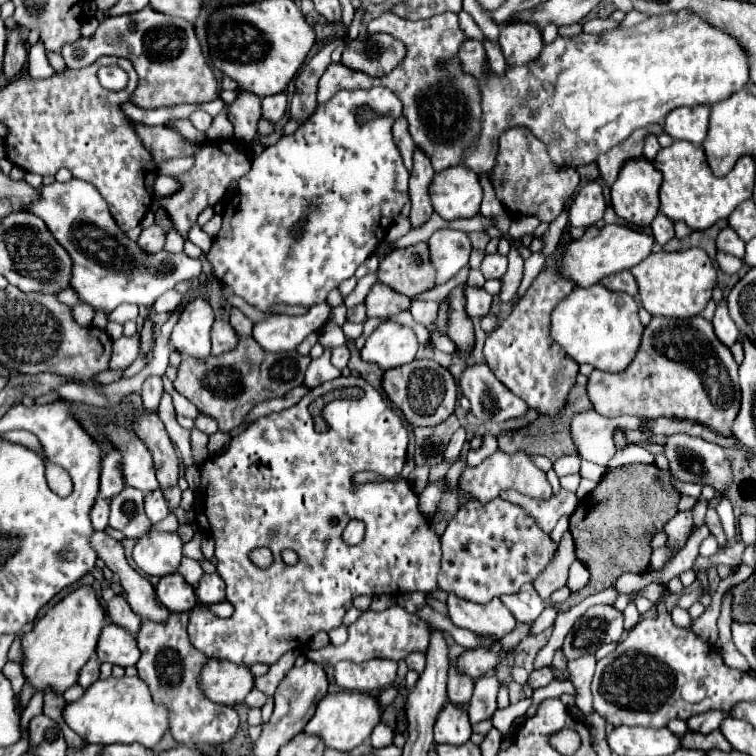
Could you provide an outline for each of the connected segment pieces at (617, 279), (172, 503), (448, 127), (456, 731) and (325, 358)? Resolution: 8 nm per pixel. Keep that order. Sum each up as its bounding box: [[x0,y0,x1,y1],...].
[[601,270,639,298],[163,486,181,508],[317,12,481,172],[435,700,473,746],[303,350,341,390]]

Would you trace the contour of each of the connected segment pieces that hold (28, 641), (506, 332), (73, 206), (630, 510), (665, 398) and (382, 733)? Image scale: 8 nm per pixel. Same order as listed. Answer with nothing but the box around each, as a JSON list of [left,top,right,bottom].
[[21,586,105,694],[485,260,579,414],[23,178,201,314],[557,464,681,612],[587,318,741,438],[371,724,393,748]]

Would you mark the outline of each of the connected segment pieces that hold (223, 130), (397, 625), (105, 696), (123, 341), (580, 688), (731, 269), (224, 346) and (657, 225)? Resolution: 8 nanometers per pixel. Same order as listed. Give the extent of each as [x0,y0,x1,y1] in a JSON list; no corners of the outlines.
[[207,114,233,140],[305,606,429,666],[63,676,169,748],[109,334,139,370],[567,656,595,714],[717,254,743,274],[211,320,237,354],[651,214,675,244]]

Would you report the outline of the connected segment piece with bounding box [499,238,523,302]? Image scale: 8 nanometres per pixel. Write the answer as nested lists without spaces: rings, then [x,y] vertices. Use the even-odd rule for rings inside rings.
[[[513,238],[511,250],[509,250],[509,254],[507,254],[507,258],[509,258],[509,268],[507,268],[505,276],[501,278],[501,280],[503,280],[503,286],[501,286],[499,296],[501,296],[503,302],[507,302],[507,300],[511,300],[511,298],[515,296],[515,292],[517,292],[517,288],[519,288],[519,284],[521,284],[521,278],[523,278],[523,258],[521,258],[517,246],[515,246],[517,242],[519,242],[519,240]]]

